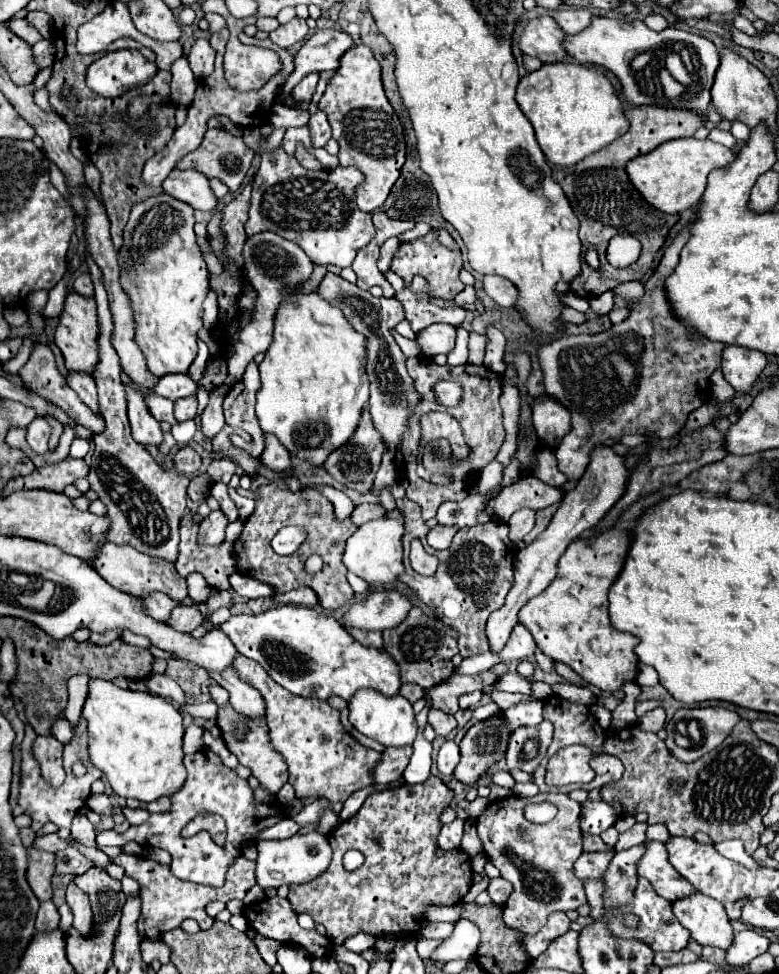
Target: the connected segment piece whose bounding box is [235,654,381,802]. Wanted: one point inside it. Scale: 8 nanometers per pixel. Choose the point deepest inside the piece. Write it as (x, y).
(323, 759)

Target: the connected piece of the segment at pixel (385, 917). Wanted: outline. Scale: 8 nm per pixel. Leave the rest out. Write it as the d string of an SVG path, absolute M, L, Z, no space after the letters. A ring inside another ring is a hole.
M433 776L423 784L403 784L399 788L373 792L353 818L341 822L329 834L329 842L333 842L333 862L329 864L329 870L321 874L321 878L309 882L309 886L291 886L291 908L297 914L309 914L317 924L323 924L327 928L327 936L335 944L343 944L345 938L359 932L371 936L415 938L415 930L425 924L423 912L429 906L459 904L473 884L471 860L439 860L439 856L435 854L437 834L441 830L439 814L451 804L451 800L453 792ZM353 848L365 856L365 864L355 872L347 872L343 868L343 854Z

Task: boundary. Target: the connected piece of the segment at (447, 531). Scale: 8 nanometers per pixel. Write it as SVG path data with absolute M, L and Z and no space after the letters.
M439 524L429 532L427 542L433 550L445 550L451 546L451 540L457 534L457 530L459 530L459 526L441 526Z

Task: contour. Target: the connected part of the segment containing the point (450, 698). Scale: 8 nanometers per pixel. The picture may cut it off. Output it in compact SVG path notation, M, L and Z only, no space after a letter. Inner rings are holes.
M487 670L483 674L475 674L475 676L453 674L453 678L445 680L441 686L435 686L427 694L431 696L431 706L433 708L443 710L445 714L455 714L460 709L458 699L461 694L493 686L497 680L499 680L499 676L493 674L491 670Z

